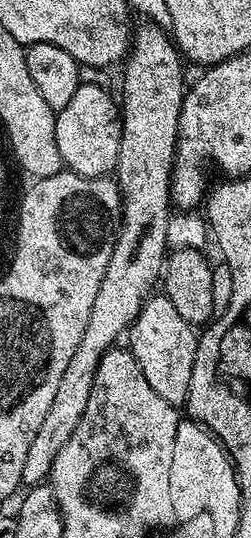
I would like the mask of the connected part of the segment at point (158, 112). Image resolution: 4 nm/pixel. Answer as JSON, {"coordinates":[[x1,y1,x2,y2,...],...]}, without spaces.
{"coordinates":[[149,21,141,22,141,27,137,26,132,33,132,41,128,48,126,58,123,60,124,67,124,103,122,99,122,114,120,116,120,144,118,145,118,161,114,168,114,178,118,189,120,190,120,229,116,232,116,244,114,245,114,253,110,253,110,265,106,265,106,277,102,277,102,286,98,288,98,297,94,297,94,309,90,309,90,321,86,321,86,333,82,333,82,341,78,341,78,349,74,349,74,357,70,357,70,365,66,365,66,373,62,373,62,381,58,381,58,390,54,392,54,405,50,405,50,413,46,413,46,418,42,421,42,425,38,428,38,433,34,433,34,442,30,444,30,450,26,453,26,465,22,465,21,484,25,488,34,487,38,483,43,483,52,474,52,466,54,465,54,457,58,457,58,453,62,453,62,445,66,445,66,441,70,441,70,433,74,433,74,429,78,429,78,421,82,421,82,413,86,413,86,401,90,401,90,389,94,385,94,373,98,369,98,361,102,359,105,353,111,347,117,346,116,339,125,334,132,322,138,317,138,313,142,309,142,305,153,294,152,286,159,284,162,279,162,272,166,262,166,256,169,254,168,246,168,220,170,218,170,200,172,197,172,165,176,162,176,139,180,136,180,114,182,113,182,101,186,90,186,79,184,83,184,67,185,60,182,58,171,34,163,27,157,27]]}

